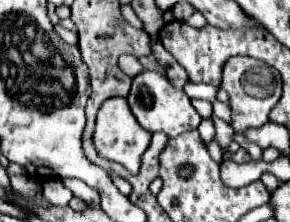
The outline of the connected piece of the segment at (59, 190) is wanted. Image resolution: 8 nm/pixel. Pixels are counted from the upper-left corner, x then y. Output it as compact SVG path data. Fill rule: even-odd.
M46 180L42 184L42 194L52 206L68 206L73 194L60 180Z

